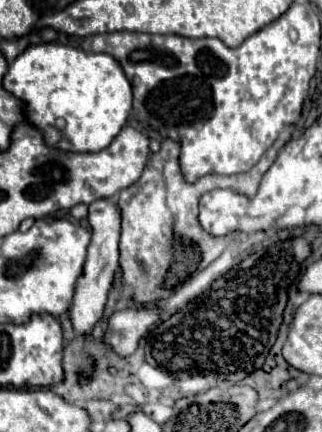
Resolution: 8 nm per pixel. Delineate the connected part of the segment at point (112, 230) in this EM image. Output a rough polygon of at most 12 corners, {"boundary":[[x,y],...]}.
{"boundary":[[89,205],[87,265],[69,311],[79,335],[101,319],[119,269],[121,211]]}

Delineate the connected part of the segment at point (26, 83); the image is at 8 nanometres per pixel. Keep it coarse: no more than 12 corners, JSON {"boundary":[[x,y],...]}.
{"boundary":[[27,47],[3,87],[47,143],[105,149],[131,113],[107,53]]}

